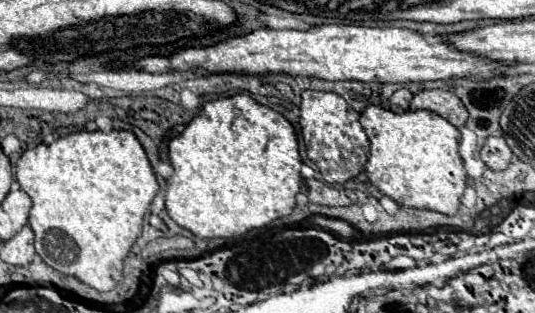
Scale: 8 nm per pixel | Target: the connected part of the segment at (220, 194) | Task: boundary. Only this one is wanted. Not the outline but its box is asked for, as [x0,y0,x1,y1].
[165,94,303,238]

